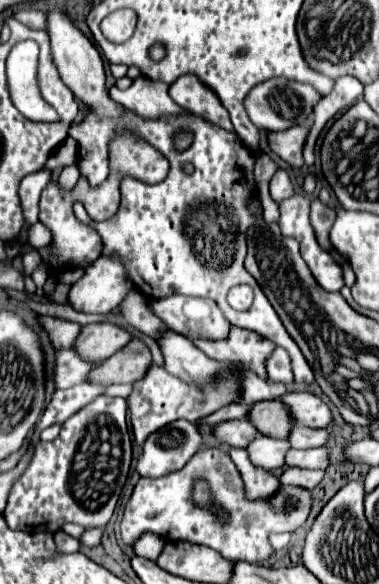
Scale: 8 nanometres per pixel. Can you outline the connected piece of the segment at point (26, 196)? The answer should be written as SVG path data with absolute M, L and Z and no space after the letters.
M40 169L25 176L20 182L20 198L22 198L24 218L28 224L38 222L38 200L40 200L42 190L48 186L51 177L51 170Z

